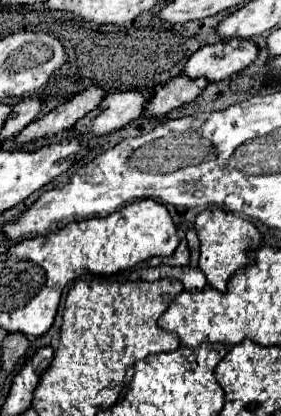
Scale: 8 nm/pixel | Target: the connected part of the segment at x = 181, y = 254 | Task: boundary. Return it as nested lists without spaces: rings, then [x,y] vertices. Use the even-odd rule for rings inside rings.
[[[185,239],[179,243],[179,247],[175,249],[175,253],[171,257],[167,257],[167,263],[169,265],[177,265],[177,267],[189,265],[189,247],[187,247]]]

